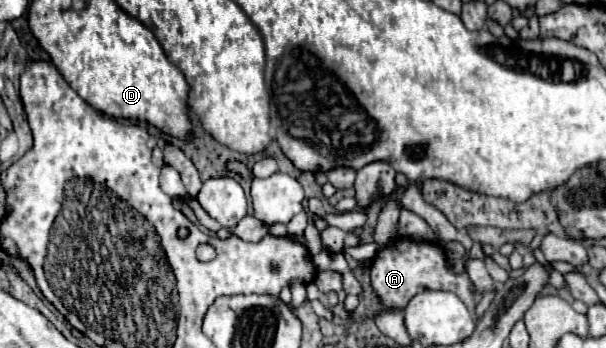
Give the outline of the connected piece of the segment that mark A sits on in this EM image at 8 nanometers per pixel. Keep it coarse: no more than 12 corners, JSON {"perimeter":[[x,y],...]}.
{"perimeter":[[387,244],[371,262],[383,306],[423,290],[457,294],[471,310],[467,274],[437,244]]}

